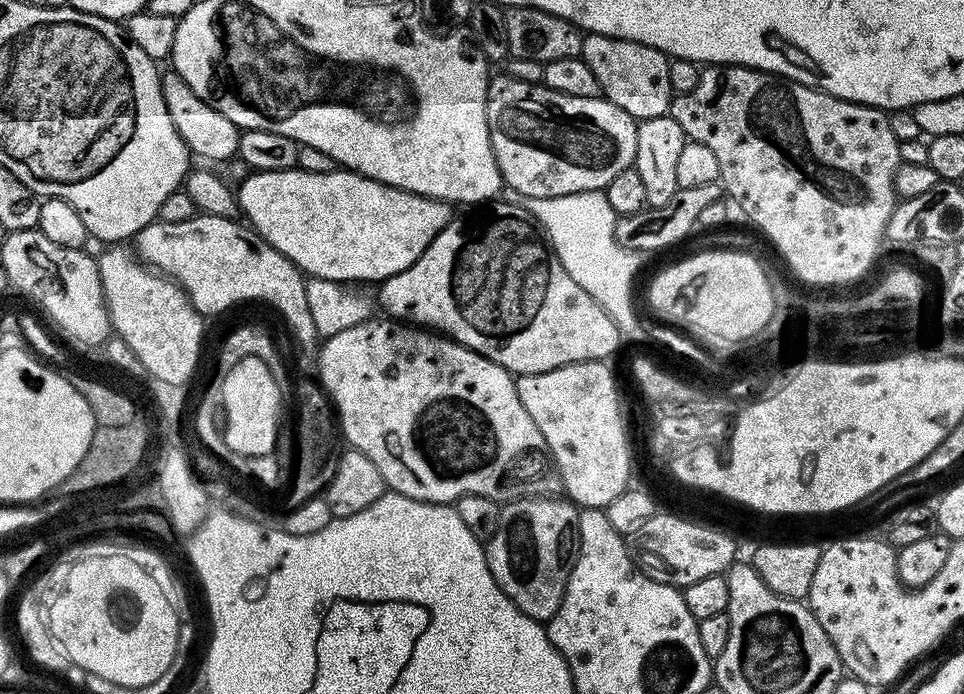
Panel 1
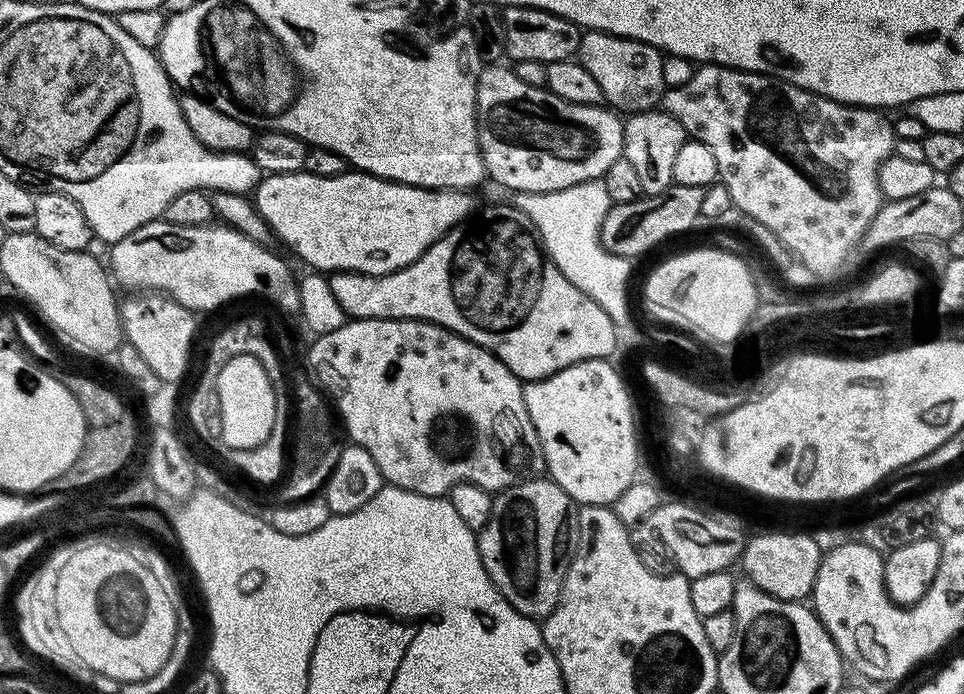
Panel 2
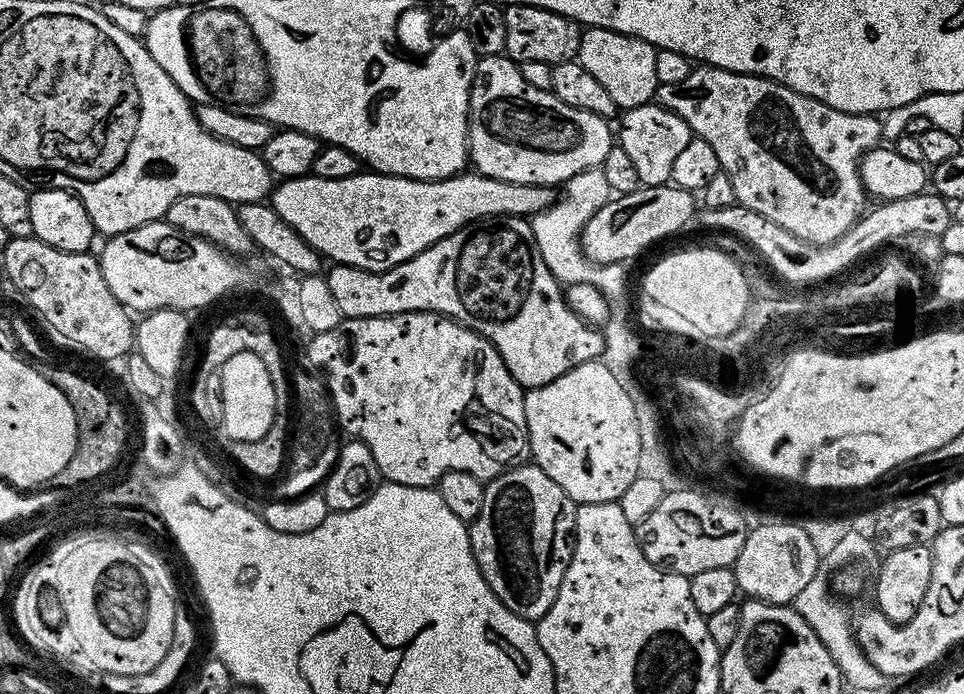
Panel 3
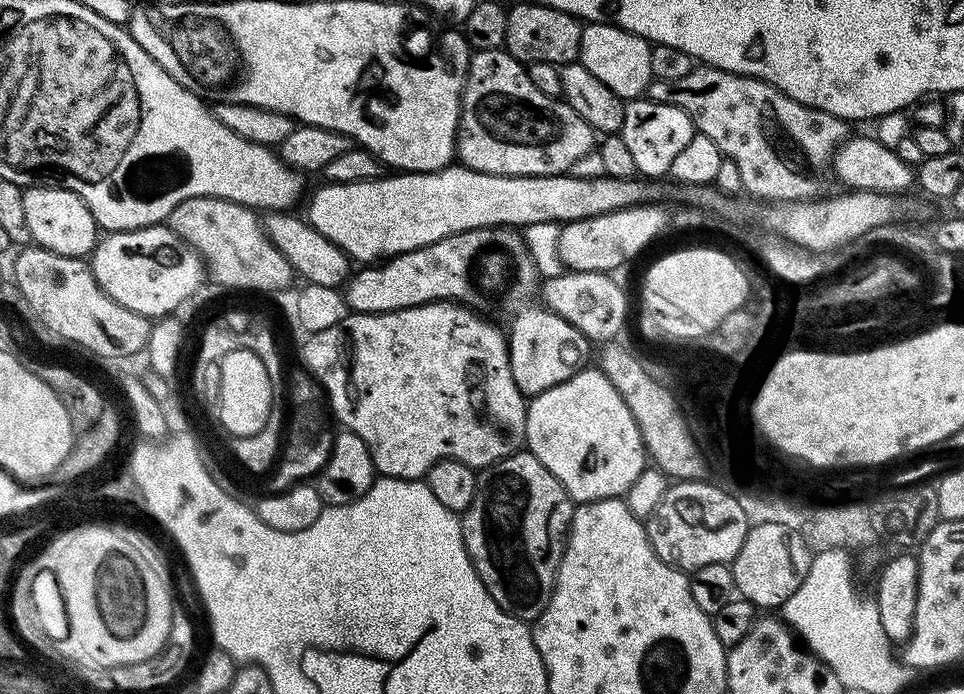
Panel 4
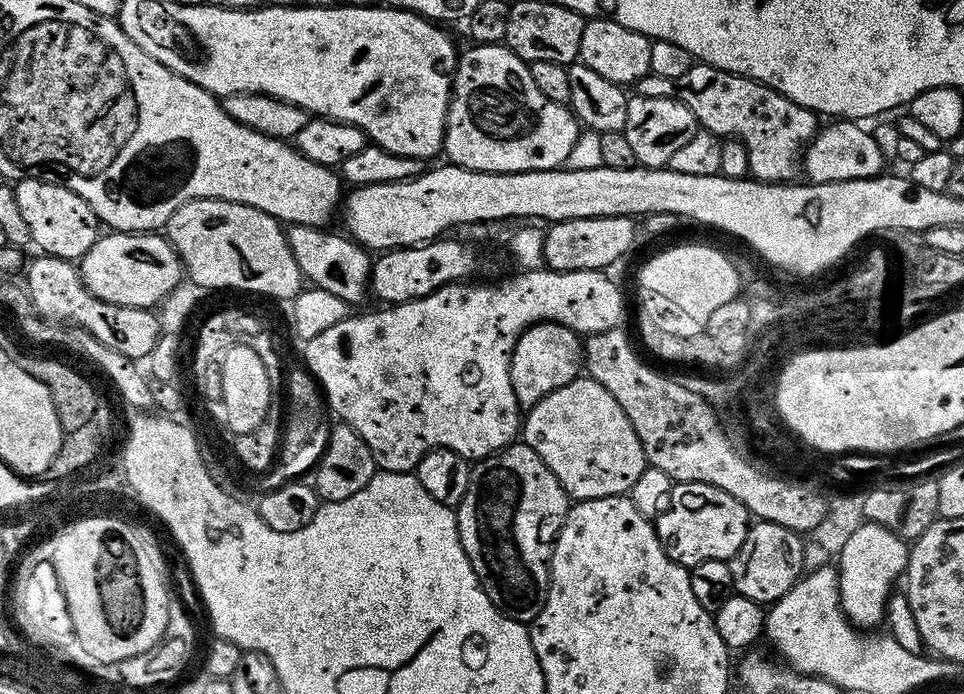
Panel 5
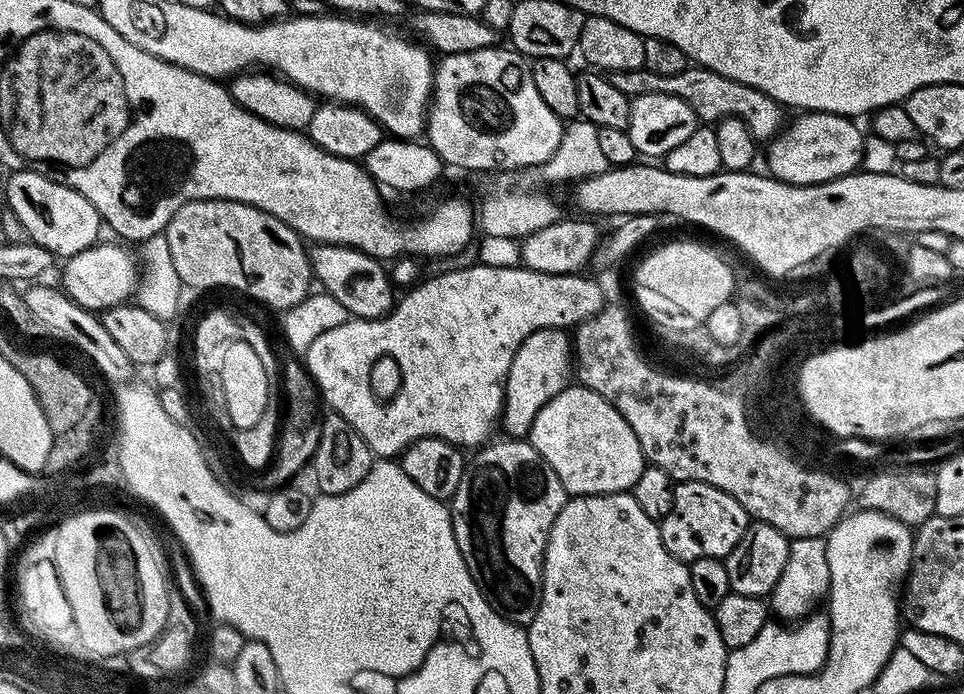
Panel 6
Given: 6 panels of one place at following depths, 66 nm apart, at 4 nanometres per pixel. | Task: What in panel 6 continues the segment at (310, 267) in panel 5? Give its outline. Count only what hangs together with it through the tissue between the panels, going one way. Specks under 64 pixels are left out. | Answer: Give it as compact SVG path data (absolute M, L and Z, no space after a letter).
M316 244L310 252L312 275L322 282L342 306L346 306L349 317L357 320L376 320L387 316L394 307L394 285L385 265L356 248L343 248L340 244Z

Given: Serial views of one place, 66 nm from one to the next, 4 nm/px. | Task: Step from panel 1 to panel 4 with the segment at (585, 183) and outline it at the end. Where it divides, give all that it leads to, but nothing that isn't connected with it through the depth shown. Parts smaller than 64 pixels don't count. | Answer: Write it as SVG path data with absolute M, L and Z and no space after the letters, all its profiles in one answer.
M495 48L485 52L473 51L471 53L468 61L468 77L460 99L460 130L456 134L456 156L463 167L473 168L486 174L502 174L503 176L559 176L571 170L584 155L591 153L597 140L597 133L593 132L592 127L586 121L578 118L578 114L569 104L565 104L563 99L547 96L542 94L542 90L536 89L534 82L530 82L527 67L512 57L508 51Z

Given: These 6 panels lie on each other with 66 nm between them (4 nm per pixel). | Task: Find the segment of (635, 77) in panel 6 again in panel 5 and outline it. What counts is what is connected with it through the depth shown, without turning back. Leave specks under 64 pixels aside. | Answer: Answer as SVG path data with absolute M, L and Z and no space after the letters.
M693 63L682 78L658 78L654 75L647 75L641 78L634 86L635 95L642 98L658 98L669 96L671 100L682 102L690 114L694 114L697 125L703 131L713 132L721 138L738 140L746 148L749 155L748 171L757 180L765 184L778 184L781 182L792 182L797 179L798 165L801 163L805 149L815 138L818 131L817 113L811 112L808 108L798 106L790 98L786 98L781 92L776 92L770 86L759 84L757 80L751 80L745 76L739 76L726 70L718 70L709 64Z

